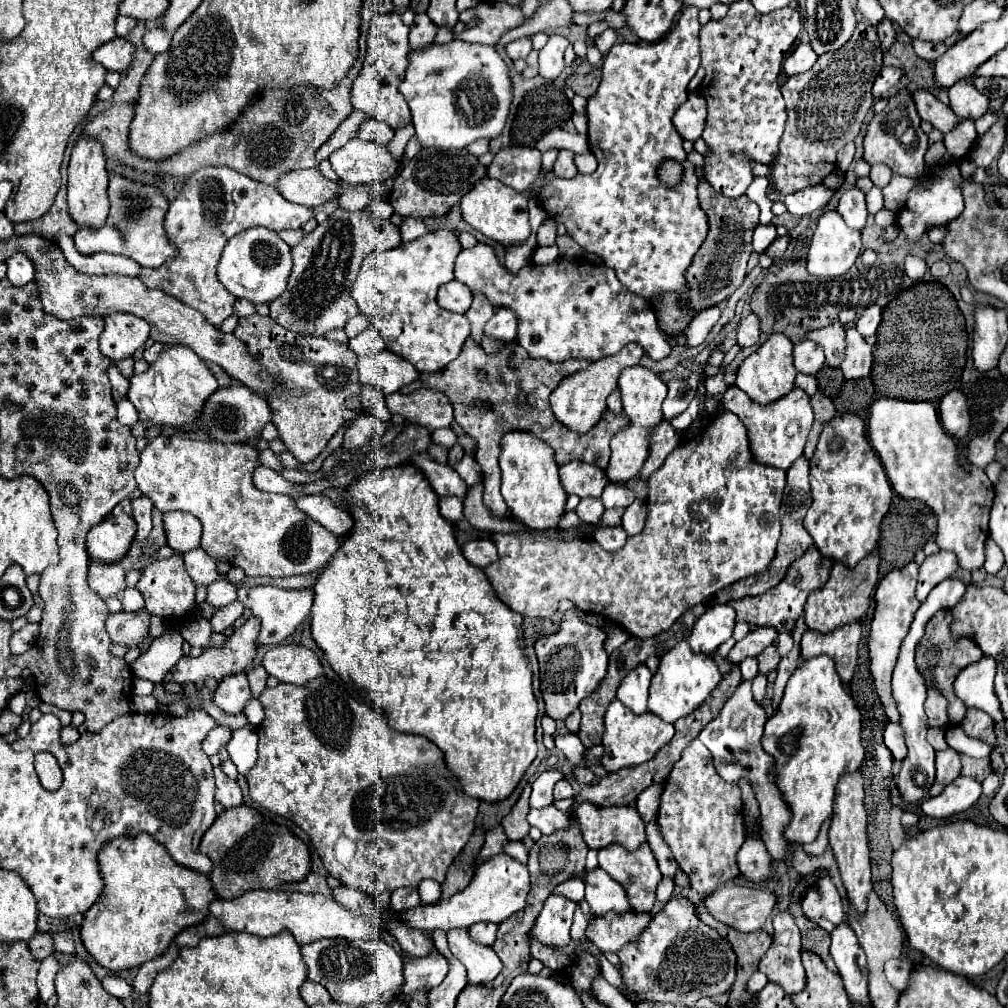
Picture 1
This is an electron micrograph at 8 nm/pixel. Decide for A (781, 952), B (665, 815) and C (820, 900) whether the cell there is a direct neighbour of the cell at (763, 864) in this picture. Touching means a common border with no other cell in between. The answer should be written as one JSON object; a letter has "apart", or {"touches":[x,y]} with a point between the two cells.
{"A":"apart","B":{"touches":[736,855]},"C":"apart"}

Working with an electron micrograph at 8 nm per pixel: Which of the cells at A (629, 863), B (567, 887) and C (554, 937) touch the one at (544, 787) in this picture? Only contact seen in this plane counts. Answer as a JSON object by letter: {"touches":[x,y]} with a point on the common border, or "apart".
{"A":"apart","B":"apart","C":"apart"}

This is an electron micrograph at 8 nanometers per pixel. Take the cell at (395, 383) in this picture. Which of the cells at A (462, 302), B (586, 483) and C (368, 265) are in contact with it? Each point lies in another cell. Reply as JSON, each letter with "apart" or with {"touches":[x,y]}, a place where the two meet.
{"A":"apart","B":"apart","C":{"touches":[402,357]}}

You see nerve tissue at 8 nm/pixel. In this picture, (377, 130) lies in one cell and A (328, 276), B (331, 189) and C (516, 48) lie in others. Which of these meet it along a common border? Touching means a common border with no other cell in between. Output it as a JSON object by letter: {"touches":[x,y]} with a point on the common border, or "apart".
{"A":"apart","B":"apart","C":"apart"}

